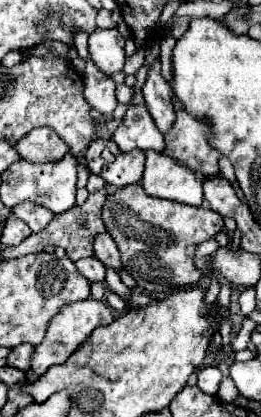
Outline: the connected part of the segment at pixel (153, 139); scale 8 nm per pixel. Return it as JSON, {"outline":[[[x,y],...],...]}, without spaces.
{"outline":[[[129,104],[121,126],[113,134],[113,140],[123,152],[129,152],[133,148],[141,150],[153,148],[161,152],[165,148],[163,134],[157,130],[149,110],[145,106],[135,106],[135,104]]]}

